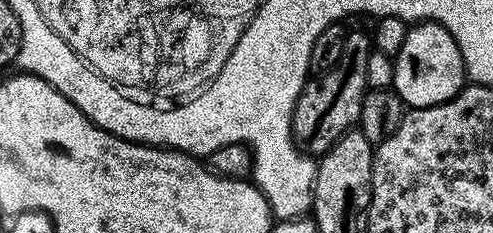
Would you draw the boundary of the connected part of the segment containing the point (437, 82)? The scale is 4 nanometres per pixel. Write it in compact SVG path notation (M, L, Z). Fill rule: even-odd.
M419 21L408 26L405 45L394 55L395 81L393 91L408 108L441 105L458 95L468 78L463 54L457 41L439 23Z

